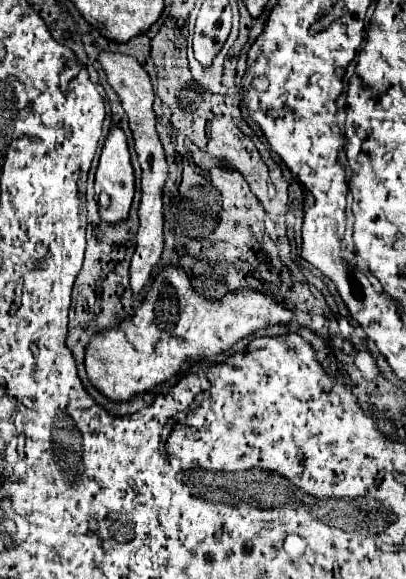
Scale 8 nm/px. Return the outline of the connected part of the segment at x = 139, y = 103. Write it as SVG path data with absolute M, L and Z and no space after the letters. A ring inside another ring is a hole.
M101 52L99 62L107 74L107 82L119 94L123 108L153 108L153 84L139 60Z

